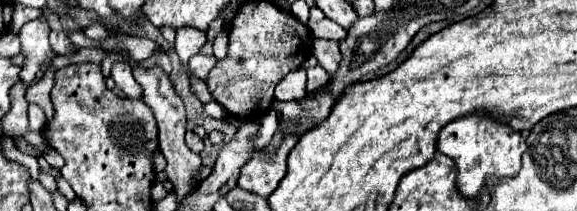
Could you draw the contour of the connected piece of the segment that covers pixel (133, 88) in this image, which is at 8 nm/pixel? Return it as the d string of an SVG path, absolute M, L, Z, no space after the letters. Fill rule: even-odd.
M115 63L113 69L111 69L111 77L117 83L117 87L125 93L125 97L129 97L129 99L141 99L143 89L135 81L133 69L127 63Z

